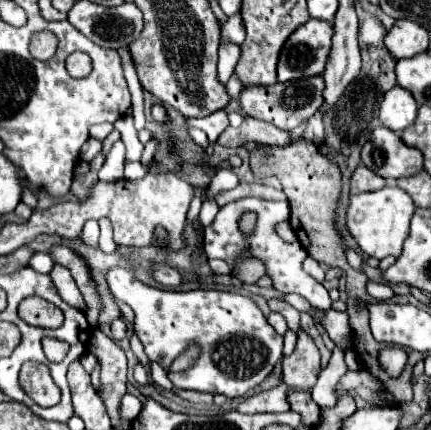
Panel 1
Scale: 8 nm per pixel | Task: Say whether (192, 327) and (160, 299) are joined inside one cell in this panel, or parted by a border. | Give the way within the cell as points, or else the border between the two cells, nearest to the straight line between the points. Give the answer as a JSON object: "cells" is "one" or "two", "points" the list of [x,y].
{"cells":"one","points":[[182,312]]}

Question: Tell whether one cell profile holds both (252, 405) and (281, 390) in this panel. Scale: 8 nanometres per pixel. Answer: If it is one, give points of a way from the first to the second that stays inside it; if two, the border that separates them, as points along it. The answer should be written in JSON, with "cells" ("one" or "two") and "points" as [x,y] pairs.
{"cells":"one","points":[[266,395]]}

